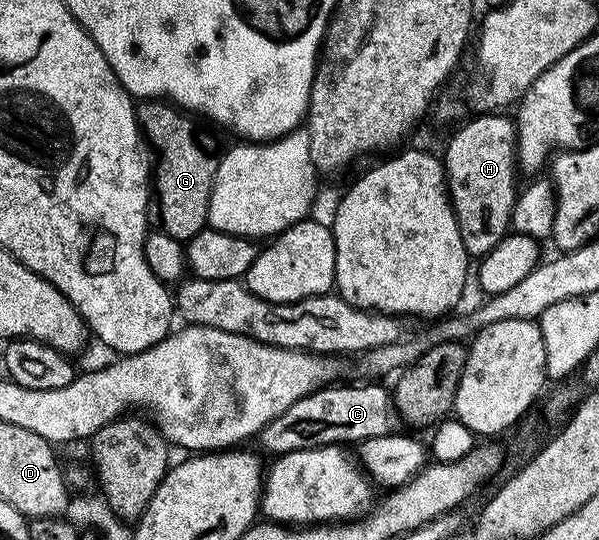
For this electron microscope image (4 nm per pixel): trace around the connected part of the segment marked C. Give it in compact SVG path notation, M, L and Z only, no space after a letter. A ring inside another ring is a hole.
M329 383L324 388L307 394L263 426L255 436L256 443L261 444L260 452L280 455L291 451L318 449L324 445L349 447L372 437L398 432L399 414L393 405L393 394L386 386L384 389L381 385L337 384Z

